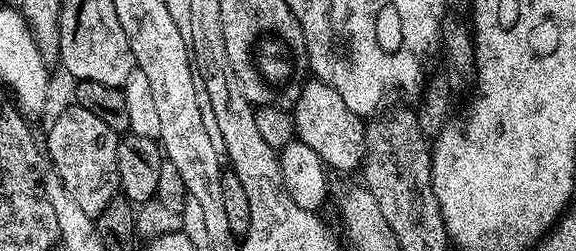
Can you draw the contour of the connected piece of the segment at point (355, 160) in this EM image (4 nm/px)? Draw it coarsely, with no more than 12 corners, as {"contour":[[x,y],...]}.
{"contour":[[305,82],[296,139],[325,168],[363,164],[361,116],[329,83]]}

